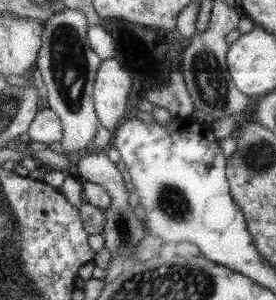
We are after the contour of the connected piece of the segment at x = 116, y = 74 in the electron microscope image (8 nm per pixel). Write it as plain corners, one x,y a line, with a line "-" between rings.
114,57
102,61
101,68
98,69
93,102
102,126
111,134
118,131
125,120
124,112
131,86
132,78

